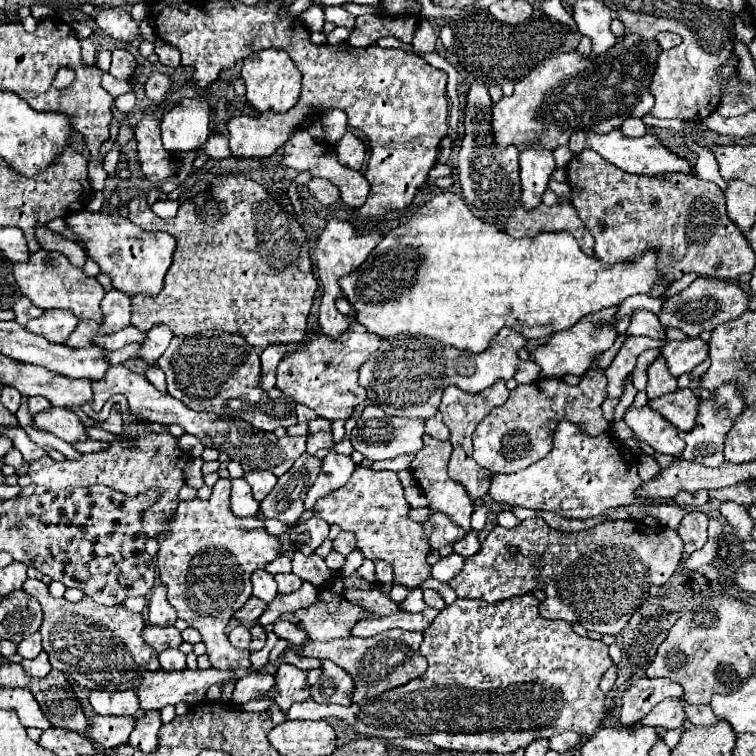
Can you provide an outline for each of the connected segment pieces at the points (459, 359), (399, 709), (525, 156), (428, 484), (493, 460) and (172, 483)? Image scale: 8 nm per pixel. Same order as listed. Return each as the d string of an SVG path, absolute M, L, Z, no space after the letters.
M505 327L491 341L487 351L471 355L469 351L461 351L457 347L443 347L443 343L423 335L403 333L397 337L387 337L381 343L379 355L371 355L371 359L367 359L361 367L359 383L367 387L369 399L373 399L385 413L395 417L429 419L437 413L441 393L447 385L457 385L463 391L479 393L491 387L497 379L511 379L517 373L519 349L523 349L525 343L527 337L511 327Z
M535 595L511 597L499 603L457 599L453 605L441 609L435 621L423 631L423 637L421 655L429 661L429 669L423 677L395 687L377 699L365 699L349 707L319 705L309 697L307 701L293 703L285 719L319 721L337 717L365 737L379 737L385 741L419 739L439 749L497 753L513 753L519 747L527 747L533 739L549 739L569 729L589 737L603 721L605 693L599 689L599 681L613 665L607 645L603 641L579 637L567 621L541 619Z
M525 147L519 155L521 163L521 205L537 207L541 203L541 195L547 189L549 177L555 169L553 153L543 147Z
M425 435L423 437L423 449L415 453L415 459L409 465L409 471L417 477L419 485L423 487L423 493L427 497L427 505L431 509L445 513L459 527L463 527L465 531L471 531L469 519L471 519L471 513L473 513L473 499L467 495L467 491L461 483L449 479L449 475L447 475L449 455L451 455L451 443L449 441L439 441L439 439Z
M593 367L583 375L581 383L571 387L561 379L537 379L529 385L517 385L507 403L491 409L473 433L473 459L479 467L495 473L515 473L543 459L551 451L553 431L559 421L573 421L589 435L601 435L609 429L603 419L601 403L605 401L607 379Z
M133 427L133 429L125 429L123 435L137 439L137 445L133 449L129 447L121 447L121 445L109 445L105 451L93 453L93 455L83 455L79 461L53 461L51 457L43 457L31 463L29 467L29 477L33 479L35 485L45 487L45 491L61 491L65 487L89 487L95 483L107 485L123 495L129 497L137 497L141 493L147 493L151 489L159 491L161 497L157 499L157 503L153 507L149 507L147 511L143 511L141 517L141 527L143 533L147 537L157 535L159 531L163 531L161 523L163 519L167 519L167 515L171 515L171 511L175 511L177 507L177 491L183 487L183 465L189 461L189 455L185 455L179 447L177 441L171 433L151 433L145 427Z

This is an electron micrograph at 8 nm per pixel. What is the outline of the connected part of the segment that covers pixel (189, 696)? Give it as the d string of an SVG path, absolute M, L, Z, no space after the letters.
M211 667L211 669L205 669L205 671L201 671L201 669L197 669L197 671L185 669L185 671L175 671L175 673L167 673L167 671L163 671L163 669L159 669L159 671L153 671L153 673L149 671L149 673L143 677L143 681L141 681L137 693L139 693L141 709L151 711L151 709L163 709L163 707L167 707L167 705L177 705L179 701L185 701L185 703L189 703L189 705L195 705L195 703L199 703L199 701L205 697L205 693L207 693L207 689L209 689L211 685L215 685L215 683L217 683L217 685L227 685L227 683L231 683L231 681L235 681L235 673L215 671L213 667Z

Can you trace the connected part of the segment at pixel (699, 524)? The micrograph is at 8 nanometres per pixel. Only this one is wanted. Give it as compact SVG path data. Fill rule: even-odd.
M689 511L677 529L685 543L685 553L693 553L707 543L707 515L703 511Z

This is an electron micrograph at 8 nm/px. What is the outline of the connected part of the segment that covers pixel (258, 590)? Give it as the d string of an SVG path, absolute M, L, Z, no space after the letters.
M265 569L253 571L251 581L253 581L253 595L255 597L259 597L267 603L271 603L277 597L277 583Z

